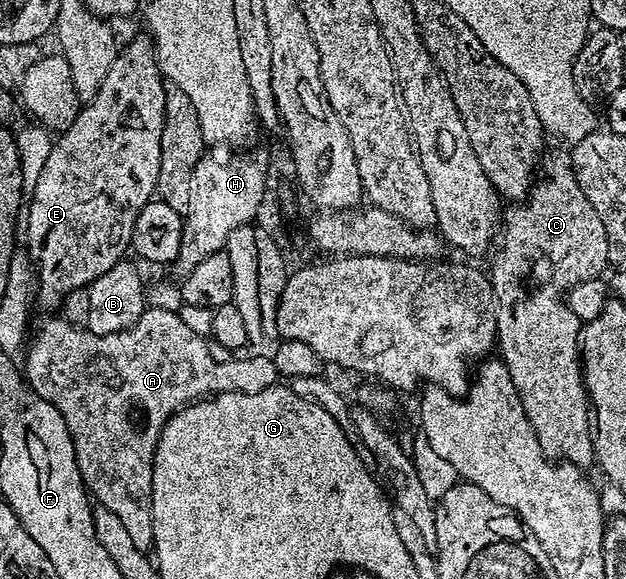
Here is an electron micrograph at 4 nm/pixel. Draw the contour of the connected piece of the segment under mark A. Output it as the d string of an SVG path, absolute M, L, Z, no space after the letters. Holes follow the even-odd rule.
M155 307L145 308L144 314L138 319L138 323L134 323L129 329L123 329L117 333L91 333L87 327L77 327L65 321L63 316L52 315L49 321L44 321L40 325L40 330L36 333L36 338L32 341L32 346L28 349L28 369L26 368L26 377L33 389L40 397L45 397L52 405L58 407L58 411L64 419L70 431L70 435L74 439L74 451L78 459L78 467L81 475L84 476L84 484L89 494L94 495L95 500L101 506L110 511L114 511L114 515L118 515L118 519L122 519L122 524L126 527L126 531L130 534L130 539L134 539L134 547L145 551L153 548L152 536L154 535L154 527L152 526L152 459L156 451L157 434L164 427L166 415L171 415L178 409L184 408L185 405L203 398L205 395L215 395L221 392L220 373L212 366L212 353L208 350L208 345L203 336L195 333L180 318L179 312L174 309L157 309ZM132 409L144 409L144 413L148 418L144 421L144 426L135 425L132 422Z

